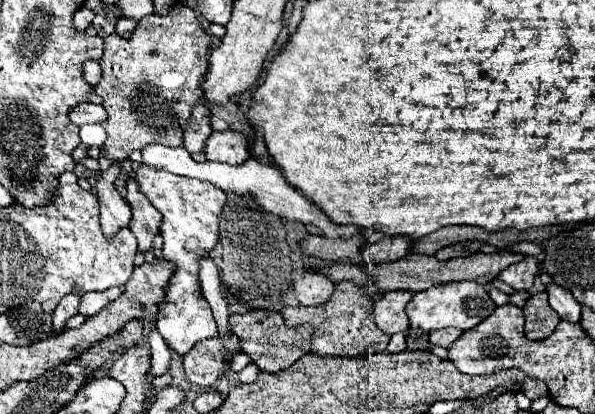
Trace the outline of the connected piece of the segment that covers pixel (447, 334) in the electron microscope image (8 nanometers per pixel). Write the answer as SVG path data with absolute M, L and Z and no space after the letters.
M444 328L444 330L430 332L430 342L436 346L442 346L442 348L450 348L460 336L462 336L462 330L458 330L458 328Z

